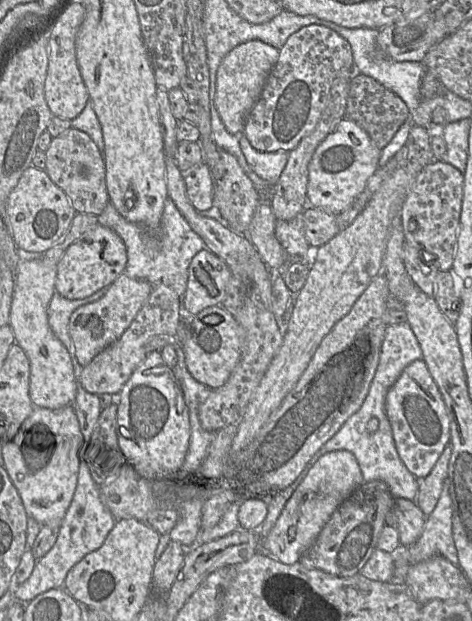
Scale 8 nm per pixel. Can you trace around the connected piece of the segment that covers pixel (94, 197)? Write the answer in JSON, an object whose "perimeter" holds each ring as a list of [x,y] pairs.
{"perimeter":[[[70,127],[63,134],[52,138],[45,154],[44,170],[67,195],[74,210],[95,216],[101,214],[109,202],[109,197],[106,190],[103,157],[93,139],[87,133]]]}

